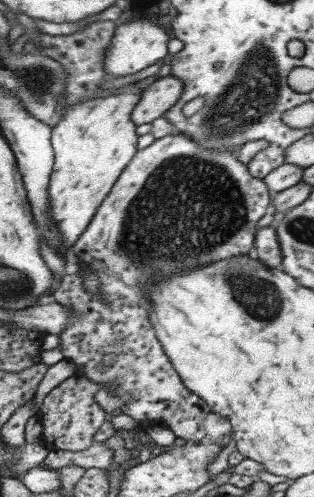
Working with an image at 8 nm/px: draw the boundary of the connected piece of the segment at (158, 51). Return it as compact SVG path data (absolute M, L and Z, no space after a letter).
M157 19L133 20L117 28L117 34L113 38L110 49L107 51L105 64L108 76L127 76L141 72L149 66L153 66L157 60L168 60L169 53L169 32L165 26L161 26Z

